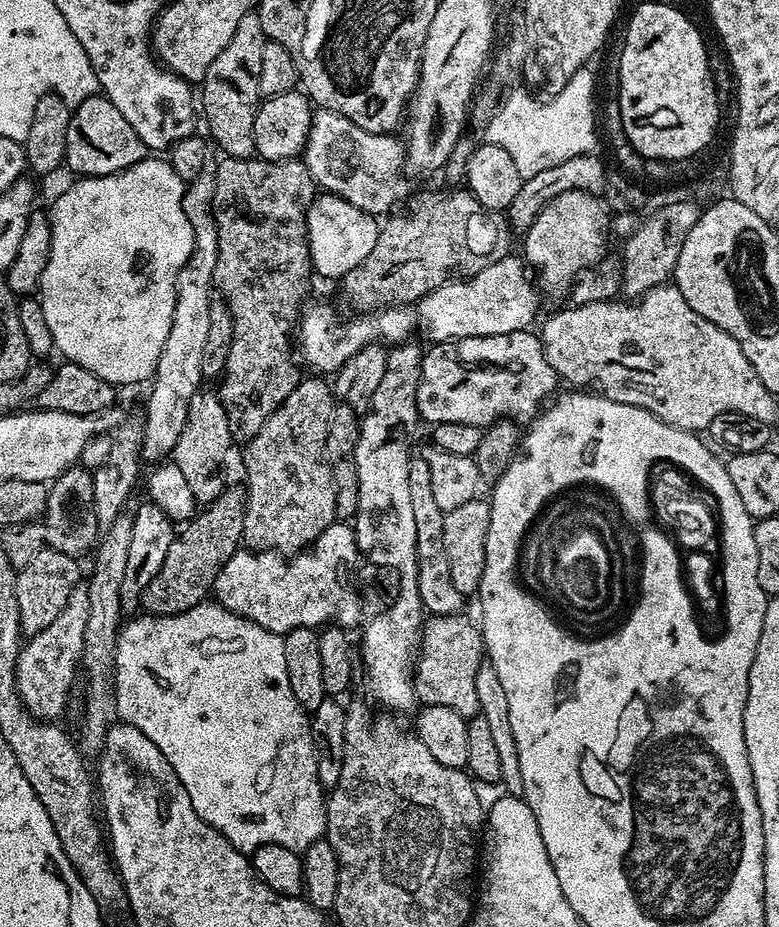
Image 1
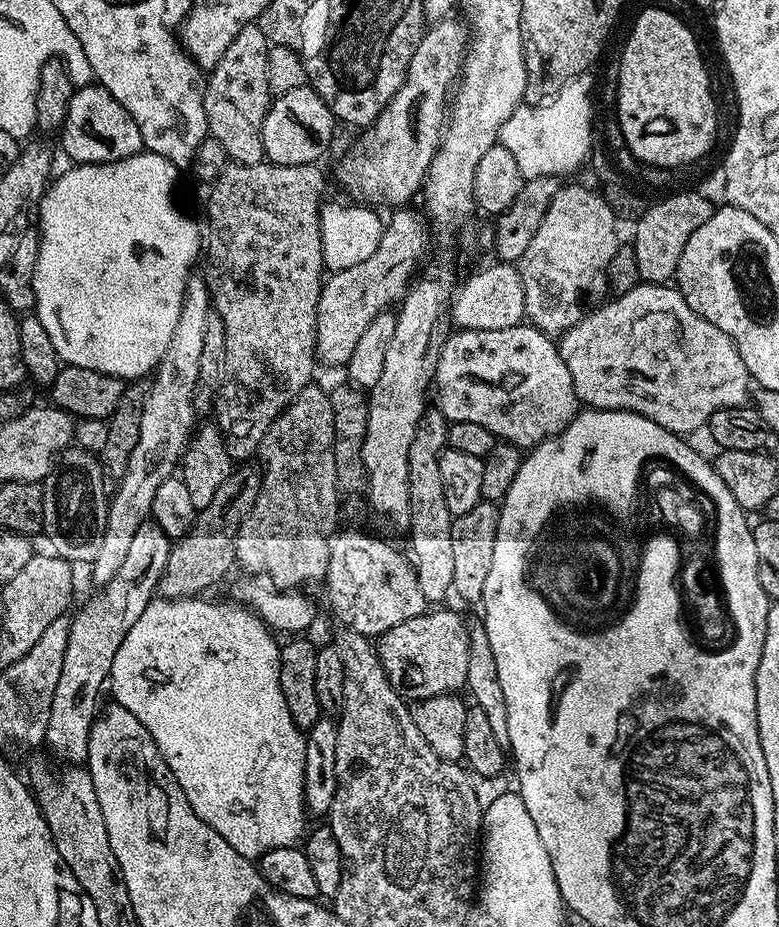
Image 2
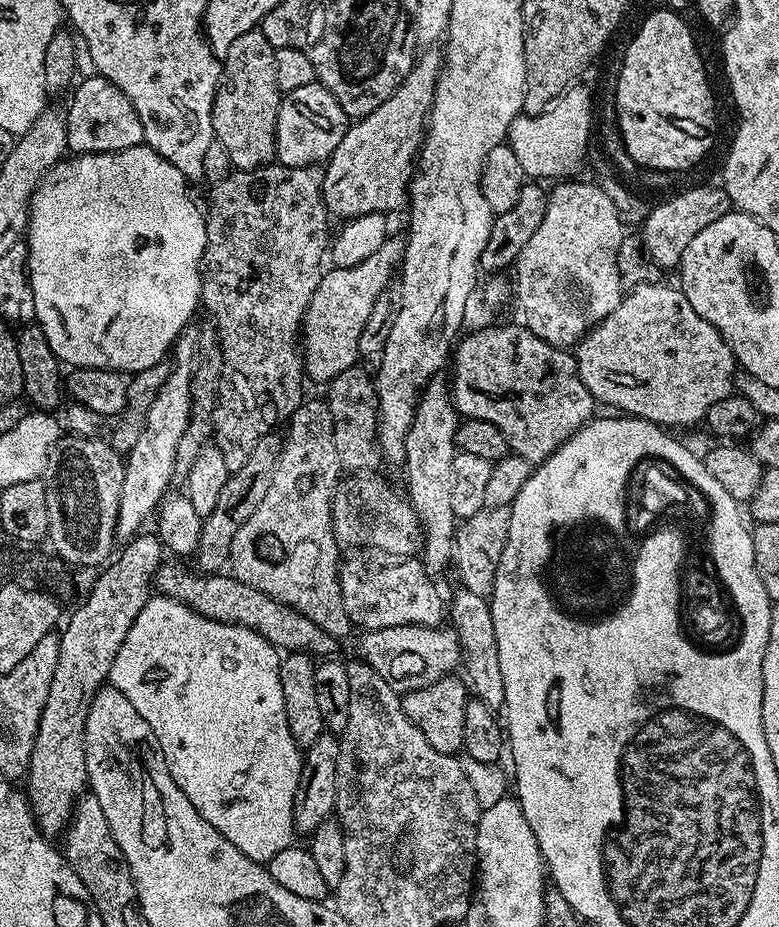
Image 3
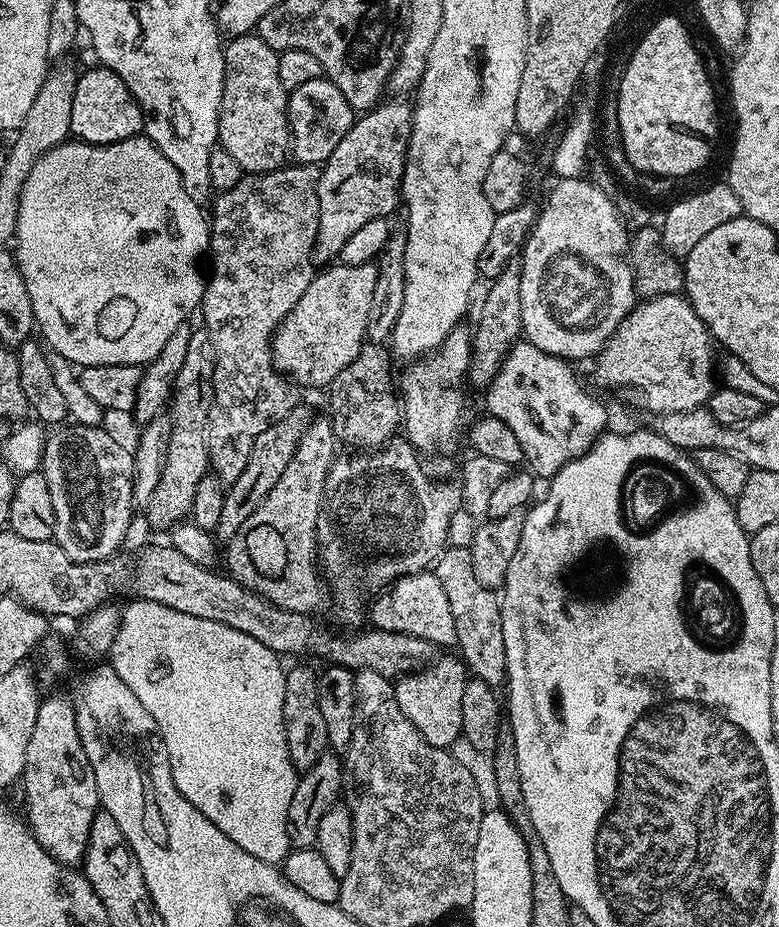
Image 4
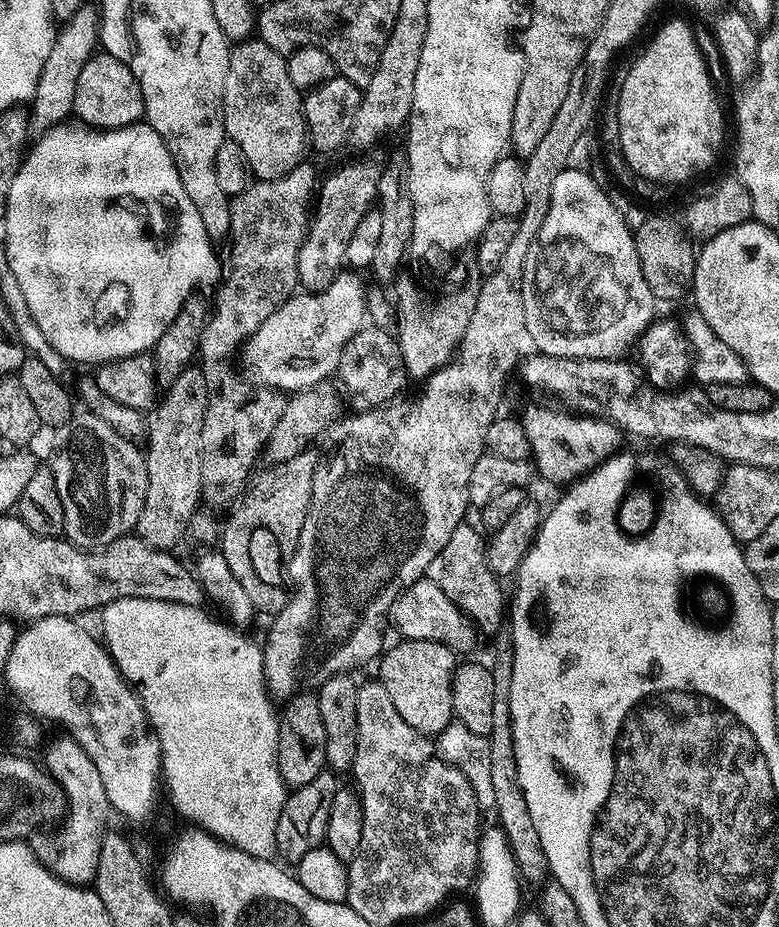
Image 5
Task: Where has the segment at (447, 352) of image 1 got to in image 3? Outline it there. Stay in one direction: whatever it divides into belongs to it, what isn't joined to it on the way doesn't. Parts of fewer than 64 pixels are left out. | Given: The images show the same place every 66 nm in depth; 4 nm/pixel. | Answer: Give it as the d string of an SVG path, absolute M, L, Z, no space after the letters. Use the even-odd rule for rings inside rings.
M523 323L504 324L501 328L480 328L462 340L454 348L456 373L450 377L453 406L461 417L494 422L494 426L498 426L498 430L502 430L506 437L509 449L515 455L526 458L526 462L533 466L541 464L583 424L587 424L593 415L591 405L594 399L577 375L577 357L571 351L556 348L538 338L538 334L524 327Z

